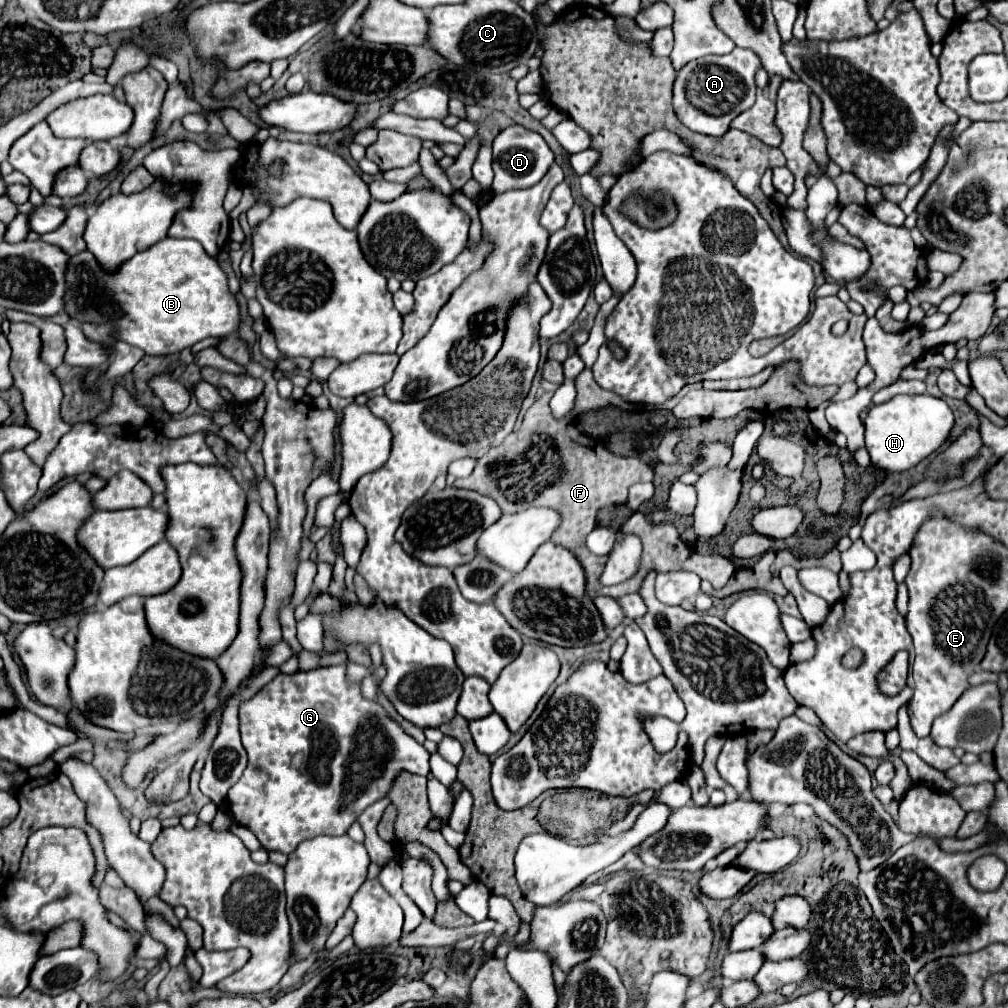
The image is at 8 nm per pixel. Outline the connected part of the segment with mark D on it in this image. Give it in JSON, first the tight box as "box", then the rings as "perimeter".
{"box":[493,124,555,194],"perimeter":[[[513,124],[505,128],[495,140],[493,140],[493,170],[495,170],[495,180],[493,180],[493,194],[503,194],[507,190],[515,188],[529,188],[537,184],[547,170],[551,168],[555,156],[547,142],[541,138],[541,134],[523,128],[521,124]]]}

